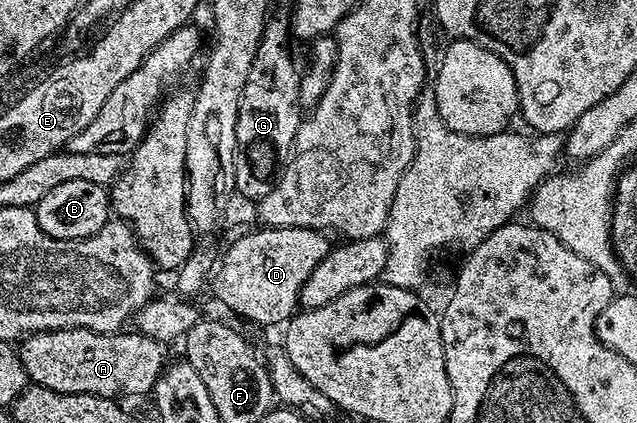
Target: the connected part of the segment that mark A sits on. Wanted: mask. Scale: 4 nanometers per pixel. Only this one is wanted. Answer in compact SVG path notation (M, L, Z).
M54 329L23 338L17 354L28 378L58 393L88 393L124 399L150 394L168 364L168 346L138 331L94 333L88 329Z

